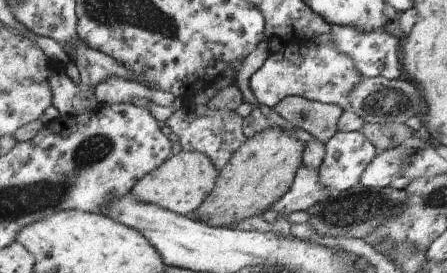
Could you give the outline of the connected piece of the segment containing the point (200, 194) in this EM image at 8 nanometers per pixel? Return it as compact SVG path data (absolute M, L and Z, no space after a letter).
M181 150L137 181L131 192L141 203L155 203L177 213L191 214L203 205L203 201L215 189L219 174L219 169L207 154Z

